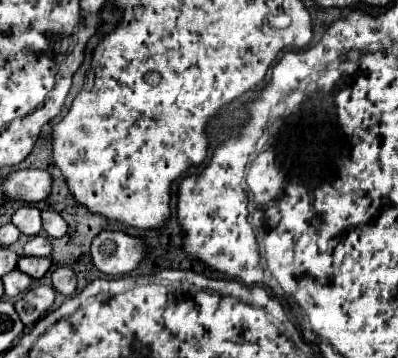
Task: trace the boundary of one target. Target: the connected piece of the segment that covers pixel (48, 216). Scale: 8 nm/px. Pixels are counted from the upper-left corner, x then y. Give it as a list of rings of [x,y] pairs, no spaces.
[[[44,210],[42,212],[42,230],[44,234],[48,234],[50,238],[62,238],[66,234],[66,222],[62,220],[60,214],[52,212],[52,210]]]

